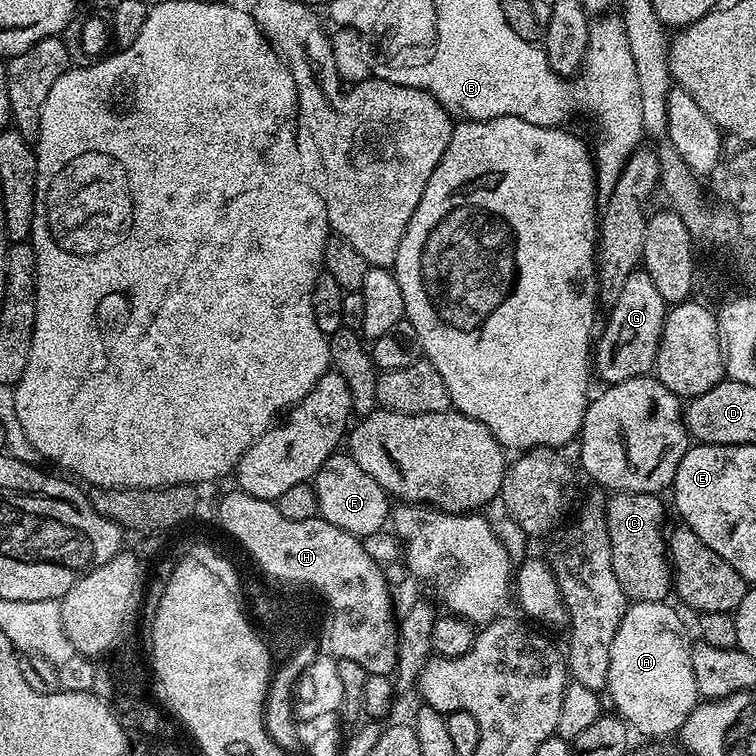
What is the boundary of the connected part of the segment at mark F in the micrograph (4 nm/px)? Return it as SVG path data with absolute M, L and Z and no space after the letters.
M333 454L330 458L326 458L326 462L322 462L322 466L316 472L314 487L320 519L346 530L352 536L363 538L383 529L389 523L388 493L347 454Z

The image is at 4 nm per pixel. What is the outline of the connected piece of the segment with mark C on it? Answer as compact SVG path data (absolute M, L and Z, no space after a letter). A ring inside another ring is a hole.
M613 491L606 500L614 574L618 574L618 582L632 602L664 602L674 588L664 528L664 504L660 499L655 492Z

